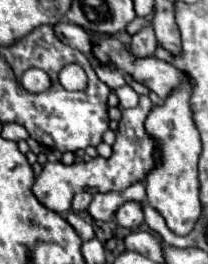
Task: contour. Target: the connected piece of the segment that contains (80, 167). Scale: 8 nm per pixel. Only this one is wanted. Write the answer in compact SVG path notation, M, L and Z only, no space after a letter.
M141 96L139 104L135 108L127 108L121 112L117 140L113 144L113 156L109 160L99 156L99 158L89 160L89 162L75 162L71 166L65 166L63 162L47 162L43 166L43 172L37 176L37 180L31 188L35 198L45 208L49 208L57 214L63 214L63 212L71 210L71 200L73 200L73 194L77 194L77 192L88 191L93 194L119 192L125 190L129 184L133 184L133 180L143 180L147 176L147 172L157 162L155 142L147 136L147 132L143 128L143 122L145 122L151 106L153 104L151 104L149 96Z

